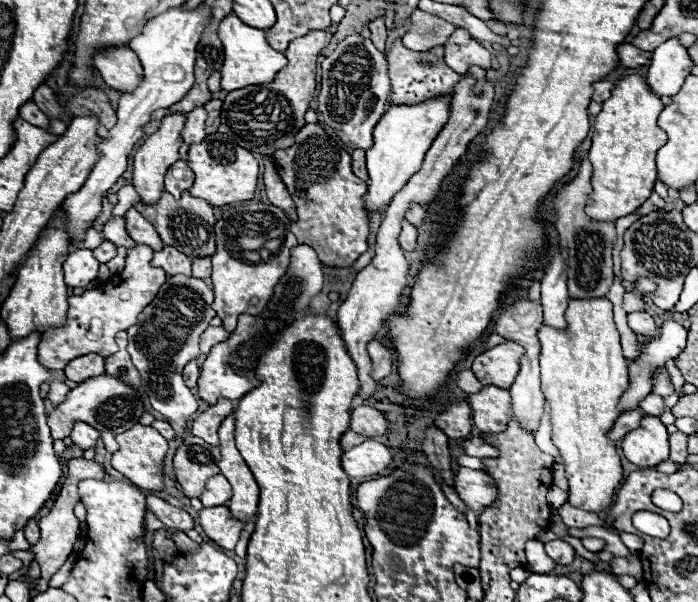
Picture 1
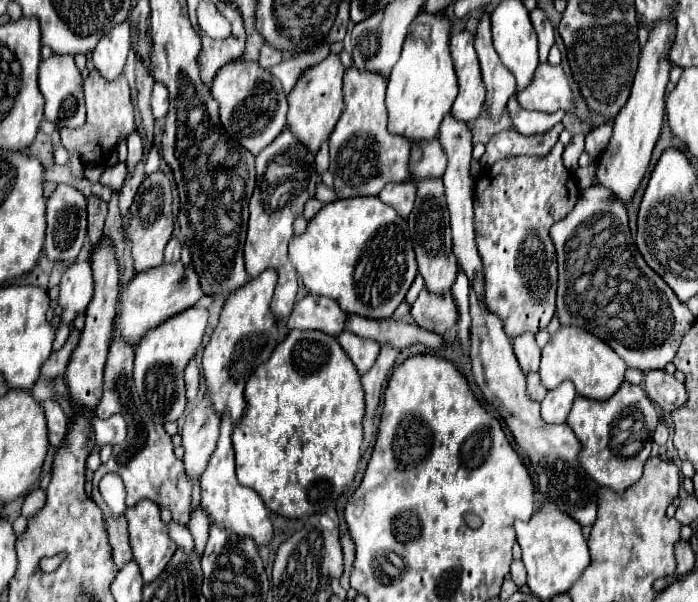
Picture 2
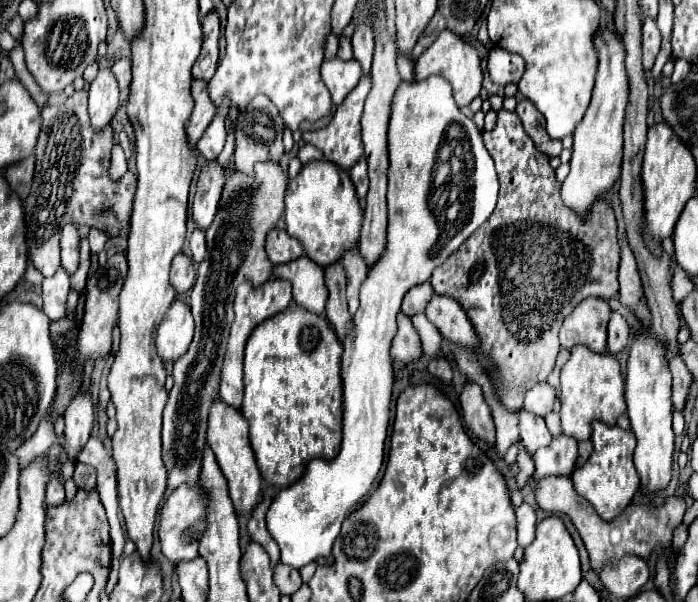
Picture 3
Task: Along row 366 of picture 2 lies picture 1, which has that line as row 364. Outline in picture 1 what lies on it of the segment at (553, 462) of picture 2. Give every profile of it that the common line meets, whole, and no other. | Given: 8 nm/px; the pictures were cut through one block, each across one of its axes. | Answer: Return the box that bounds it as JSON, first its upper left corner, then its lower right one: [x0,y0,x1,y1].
[472,342,524,390]

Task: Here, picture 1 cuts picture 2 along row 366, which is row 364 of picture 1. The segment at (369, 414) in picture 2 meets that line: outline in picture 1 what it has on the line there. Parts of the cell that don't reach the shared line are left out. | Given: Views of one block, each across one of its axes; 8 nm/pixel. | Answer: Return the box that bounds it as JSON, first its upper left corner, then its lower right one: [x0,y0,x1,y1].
[368,340,392,380]

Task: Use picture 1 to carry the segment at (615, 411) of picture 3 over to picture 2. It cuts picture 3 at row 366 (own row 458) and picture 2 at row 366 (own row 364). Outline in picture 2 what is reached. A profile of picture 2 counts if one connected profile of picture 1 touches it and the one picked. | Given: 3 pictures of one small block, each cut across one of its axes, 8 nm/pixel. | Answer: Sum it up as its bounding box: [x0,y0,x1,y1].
[540,328,626,400]

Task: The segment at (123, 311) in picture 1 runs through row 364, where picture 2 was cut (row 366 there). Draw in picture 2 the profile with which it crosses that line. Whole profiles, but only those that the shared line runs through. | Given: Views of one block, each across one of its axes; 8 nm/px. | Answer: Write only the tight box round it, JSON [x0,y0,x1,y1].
[42,330,80,378]

